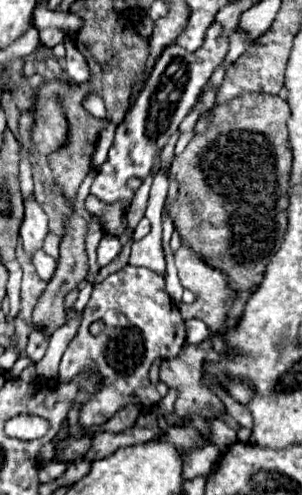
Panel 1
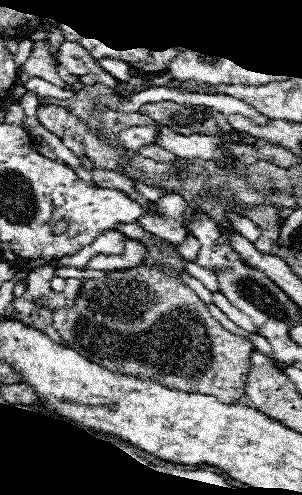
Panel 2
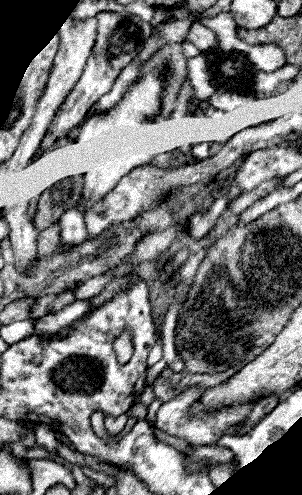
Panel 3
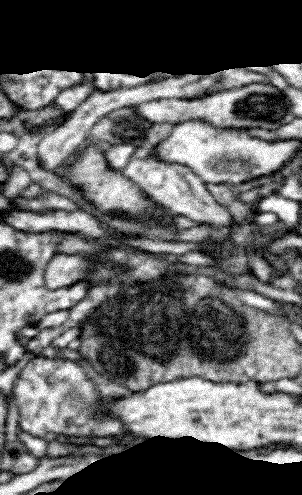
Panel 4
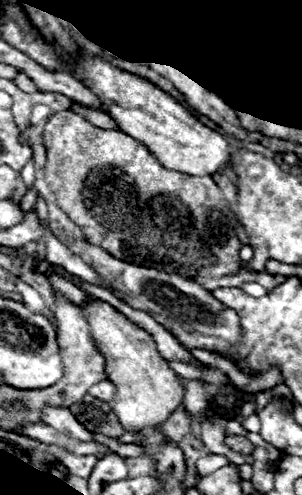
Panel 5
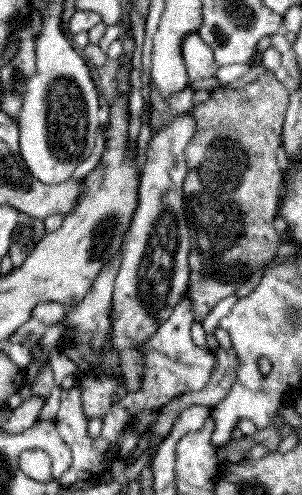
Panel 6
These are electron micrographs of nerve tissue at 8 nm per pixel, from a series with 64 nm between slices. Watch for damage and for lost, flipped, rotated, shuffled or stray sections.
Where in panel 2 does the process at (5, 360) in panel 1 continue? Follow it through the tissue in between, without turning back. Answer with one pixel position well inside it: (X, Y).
(40, 87)

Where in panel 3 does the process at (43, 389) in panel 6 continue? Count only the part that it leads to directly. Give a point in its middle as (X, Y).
(20, 311)

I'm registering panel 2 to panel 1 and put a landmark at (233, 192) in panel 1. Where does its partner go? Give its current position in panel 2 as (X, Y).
(151, 337)

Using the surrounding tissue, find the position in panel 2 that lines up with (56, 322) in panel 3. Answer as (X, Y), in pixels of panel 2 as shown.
(53, 154)

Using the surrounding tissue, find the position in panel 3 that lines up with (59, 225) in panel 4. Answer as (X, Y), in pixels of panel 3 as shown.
(91, 313)

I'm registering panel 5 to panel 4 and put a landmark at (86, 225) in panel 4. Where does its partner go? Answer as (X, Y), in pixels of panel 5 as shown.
(171, 349)

